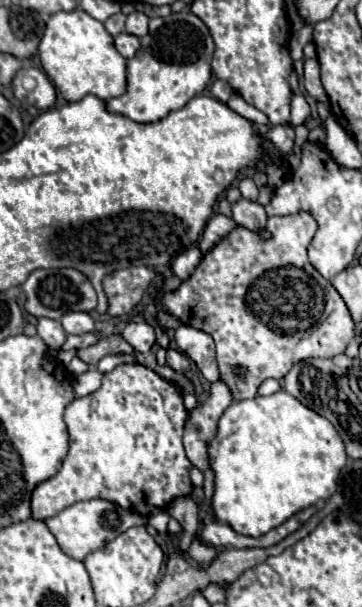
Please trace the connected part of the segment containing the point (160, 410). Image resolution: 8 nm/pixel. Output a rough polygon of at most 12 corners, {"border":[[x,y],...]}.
{"border":[[118,365],[66,407],[44,521],[96,497],[150,515],[188,495],[178,387]]}

